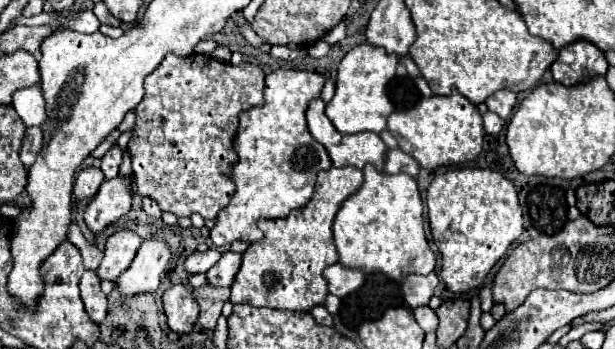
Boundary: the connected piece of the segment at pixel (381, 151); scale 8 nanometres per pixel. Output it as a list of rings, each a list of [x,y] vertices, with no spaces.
[[[314,98],[306,110],[306,122],[308,122],[308,130],[310,134],[322,144],[326,146],[334,166],[346,166],[346,164],[352,164],[356,168],[364,168],[366,164],[374,164],[378,170],[382,170],[384,166],[384,154],[386,154],[386,144],[382,142],[382,138],[378,134],[373,132],[360,132],[358,134],[352,134],[352,136],[346,136],[341,134],[332,126],[332,122],[328,122],[326,114],[324,114],[324,100],[322,98]]]

